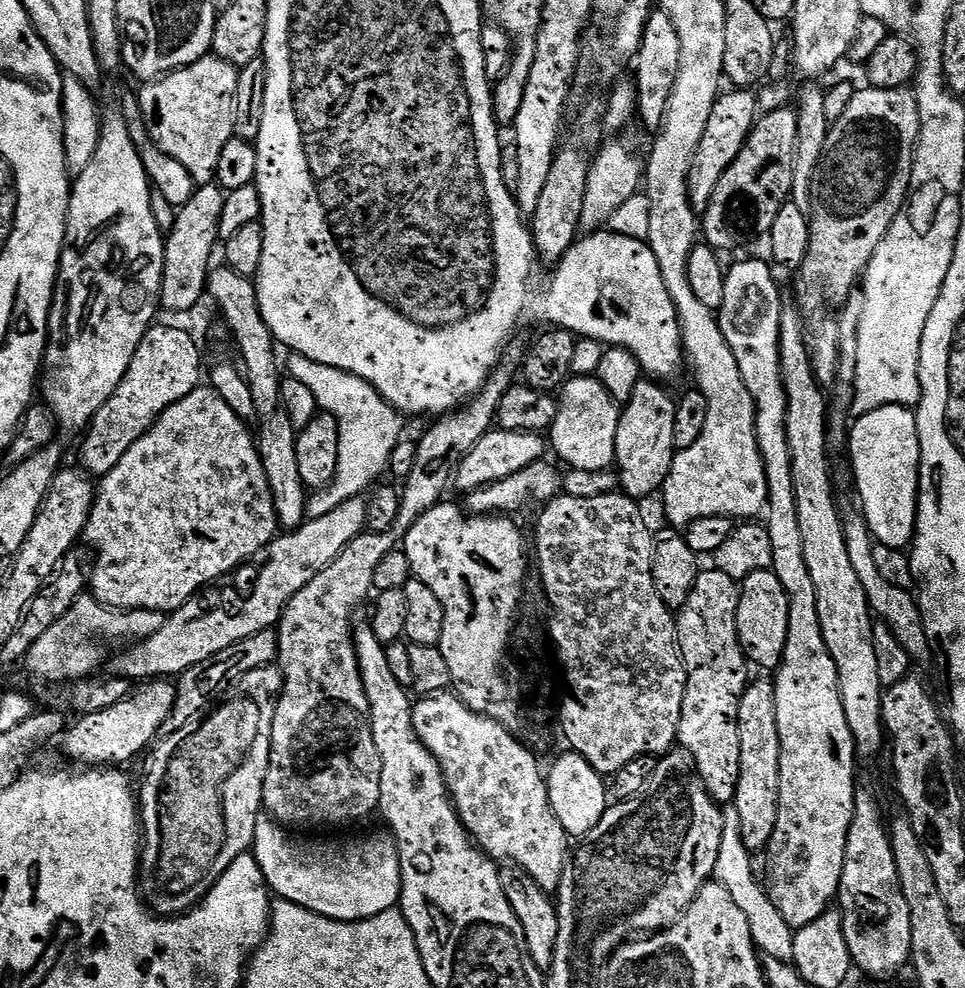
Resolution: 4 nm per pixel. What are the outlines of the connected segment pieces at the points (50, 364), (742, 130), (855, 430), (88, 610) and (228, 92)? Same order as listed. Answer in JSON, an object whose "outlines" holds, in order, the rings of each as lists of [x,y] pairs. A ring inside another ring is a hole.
{"outlines":[[[[119,110],[106,112],[100,125],[98,150],[90,166],[75,177],[70,188],[68,233],[64,235],[60,272],[56,275],[56,290],[52,293],[48,346],[42,365],[43,403],[55,417],[55,423],[68,432],[87,429],[110,394],[118,390],[118,382],[122,382],[134,358],[134,350],[138,350],[142,338],[157,319],[166,240],[154,220],[151,192],[148,175],[130,138],[124,113]]],[[[725,91],[716,101],[714,110],[710,114],[710,122],[706,126],[706,134],[702,134],[702,142],[698,142],[698,150],[694,154],[694,162],[688,175],[688,197],[693,210],[698,214],[707,210],[722,174],[726,174],[734,158],[738,158],[744,143],[748,141],[748,133],[752,131],[758,119],[758,96],[755,91],[728,91]]],[[[887,404],[851,421],[852,476],[860,495],[862,515],[875,543],[907,549],[916,534],[916,502],[920,498],[920,443],[916,414],[903,404]]],[[[85,594],[76,599],[74,606],[70,606],[70,610],[66,610],[66,614],[62,614],[62,618],[58,618],[58,622],[54,622],[38,642],[34,642],[34,646],[30,646],[22,664],[36,680],[67,685],[95,673],[92,671],[99,666],[100,659],[101,664],[105,659],[103,644],[112,644],[115,640],[139,642],[150,638],[150,634],[162,630],[165,619],[165,613],[158,610],[111,608],[98,602],[95,596]]],[[[209,54],[177,72],[145,83],[138,92],[152,141],[170,158],[182,162],[197,186],[215,181],[222,146],[234,138],[234,98],[239,77],[239,71],[230,62]]]]}

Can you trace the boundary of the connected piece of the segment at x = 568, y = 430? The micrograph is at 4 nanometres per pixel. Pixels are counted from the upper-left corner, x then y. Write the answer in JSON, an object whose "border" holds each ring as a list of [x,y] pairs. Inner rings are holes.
{"border":[[[572,376],[558,393],[556,417],[550,429],[551,451],[553,448],[568,463],[569,469],[609,471],[616,462],[616,439],[621,411],[621,405],[617,404],[610,390],[606,390],[606,386],[595,376]]]}

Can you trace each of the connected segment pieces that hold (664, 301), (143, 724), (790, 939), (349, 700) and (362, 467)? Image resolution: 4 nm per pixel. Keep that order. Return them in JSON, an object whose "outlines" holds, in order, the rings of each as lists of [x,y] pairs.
{"outlines":[[[[596,230],[591,234],[585,235],[583,238],[577,239],[566,255],[560,259],[559,264],[555,265],[552,276],[552,285],[548,288],[548,316],[553,321],[553,325],[567,328],[569,332],[580,338],[589,340],[599,340],[605,346],[614,348],[625,348],[630,350],[640,363],[641,369],[649,377],[655,378],[660,382],[668,382],[664,380],[672,380],[680,371],[685,371],[686,357],[684,355],[684,346],[680,338],[680,317],[676,315],[676,307],[670,298],[670,290],[666,290],[666,282],[662,280],[662,270],[658,270],[658,258],[654,258],[654,254],[650,250],[648,243],[634,238],[626,238],[622,234],[611,230]]],[[[171,679],[141,683],[122,702],[106,710],[81,715],[77,719],[80,721],[63,733],[64,752],[80,766],[128,766],[124,764],[130,763],[148,743],[151,745],[161,735],[175,701],[176,684]]],[[[742,846],[737,847],[737,852],[725,851],[716,864],[715,883],[724,884],[726,890],[730,890],[730,898],[734,898],[742,914],[746,914],[746,922],[750,922],[750,934],[757,949],[764,956],[791,961],[794,954],[794,929],[786,922],[786,918],[782,918],[782,914],[778,914],[774,902],[770,902],[765,885],[756,881],[752,860],[753,857]]],[[[508,352],[503,353],[502,359],[497,363],[496,368],[492,371],[483,388],[467,401],[463,406],[454,412],[446,412],[443,416],[435,421],[436,424],[424,437],[416,440],[416,453],[414,454],[414,466],[410,470],[410,474],[403,481],[404,488],[400,492],[400,505],[398,506],[398,518],[394,518],[394,526],[390,526],[390,530],[385,532],[363,531],[359,536],[354,537],[351,542],[342,550],[342,554],[338,554],[338,558],[334,558],[334,562],[330,562],[330,566],[326,566],[326,570],[318,573],[313,580],[306,586],[302,586],[302,590],[298,590],[298,594],[294,594],[294,598],[288,605],[284,607],[284,613],[280,616],[280,623],[276,637],[278,638],[278,667],[281,674],[284,675],[284,689],[280,691],[280,699],[276,702],[276,713],[274,714],[274,726],[272,727],[272,749],[270,750],[270,766],[266,770],[266,782],[264,783],[264,803],[263,811],[267,813],[276,823],[285,826],[293,826],[292,824],[352,824],[355,820],[364,820],[371,812],[375,813],[380,806],[380,791],[382,790],[382,758],[378,754],[378,750],[374,746],[374,730],[370,722],[370,706],[366,698],[366,690],[362,686],[362,678],[360,677],[360,667],[358,666],[358,658],[356,657],[356,637],[354,635],[354,623],[352,624],[352,615],[356,612],[356,607],[367,598],[368,592],[373,591],[372,583],[374,582],[374,569],[378,567],[378,562],[382,562],[382,558],[386,558],[386,554],[397,551],[398,545],[403,541],[404,535],[410,530],[410,526],[414,526],[414,522],[418,522],[418,518],[422,518],[422,514],[426,514],[426,510],[430,510],[436,504],[441,503],[445,499],[444,491],[449,487],[453,487],[456,479],[456,471],[462,462],[462,458],[466,458],[466,454],[470,454],[470,450],[474,450],[474,446],[478,446],[478,442],[487,432],[493,431],[496,424],[496,411],[502,402],[502,394],[506,394],[506,390],[511,388],[518,376],[518,369],[522,364],[521,353]]],[[[292,354],[289,357],[287,371],[302,382],[306,382],[306,386],[310,386],[310,390],[314,393],[314,398],[320,397],[326,390],[332,390],[344,396],[348,402],[352,398],[358,402],[358,404],[327,404],[323,409],[338,422],[338,470],[331,484],[317,491],[309,499],[307,519],[313,520],[330,514],[330,510],[342,506],[342,502],[353,500],[356,496],[364,496],[377,483],[375,480],[388,468],[394,446],[402,439],[400,431],[404,428],[405,417],[392,405],[387,404],[378,394],[378,390],[370,386],[370,382],[349,372],[338,370],[334,366],[322,366],[322,362],[314,362],[305,356]]]]}

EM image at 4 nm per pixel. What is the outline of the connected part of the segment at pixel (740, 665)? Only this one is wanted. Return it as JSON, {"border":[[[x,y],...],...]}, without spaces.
{"border":[[[704,570],[694,582],[694,590],[690,590],[690,598],[686,598],[686,606],[682,606],[676,616],[676,642],[680,646],[680,657],[684,659],[685,665],[690,666],[686,694],[682,698],[678,744],[694,758],[696,773],[700,776],[704,789],[721,806],[731,805],[736,799],[736,787],[740,773],[738,702],[750,683],[750,675],[748,676],[750,665],[740,648],[736,629],[739,601],[740,590],[737,581],[721,572]]]}

